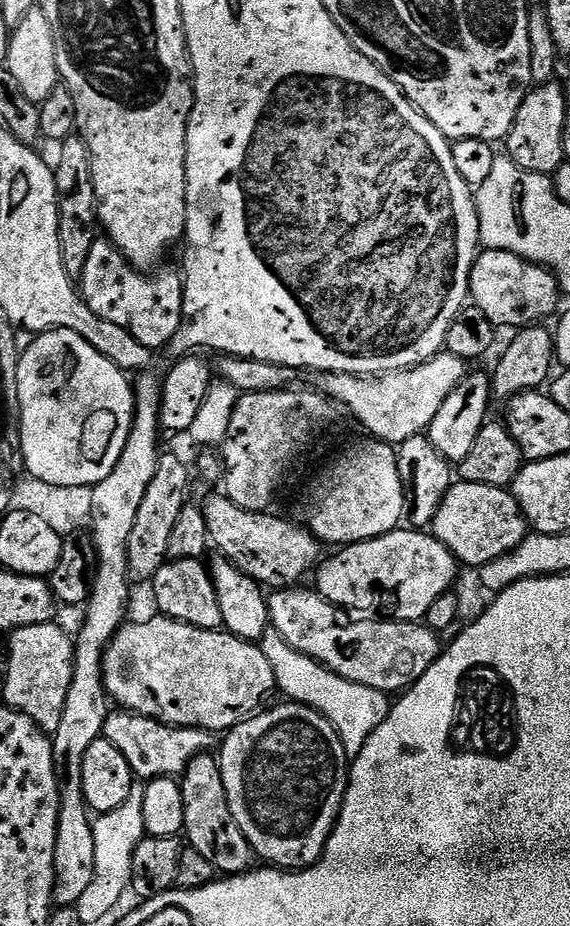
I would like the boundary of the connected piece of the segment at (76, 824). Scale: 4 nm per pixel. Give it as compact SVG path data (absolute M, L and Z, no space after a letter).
M144 374L135 381L134 391L136 394L136 409L132 415L131 434L128 435L126 446L123 447L122 455L115 464L114 470L93 487L94 501L91 510L89 527L96 550L96 574L95 582L92 583L91 596L85 605L85 624L74 640L75 658L72 663L72 681L70 690L66 694L66 706L62 710L62 722L58 722L58 730L51 733L52 741L52 765L54 774L60 782L60 813L58 814L58 826L56 827L56 845L54 846L54 862L52 863L52 899L61 908L71 908L82 898L82 893L90 886L90 878L94 878L94 834L92 833L93 817L90 815L88 803L84 800L82 790L82 762L86 750L95 740L101 739L104 723L110 711L110 701L107 692L104 691L104 649L116 635L117 630L123 627L126 617L126 604L130 592L128 559L126 558L126 544L129 541L130 531L134 528L134 518L137 517L138 509L142 506L142 500L146 496L146 486L153 481L157 472L157 462L160 457L158 450L158 434L161 435L160 426L160 403L162 394L160 384L152 374Z

